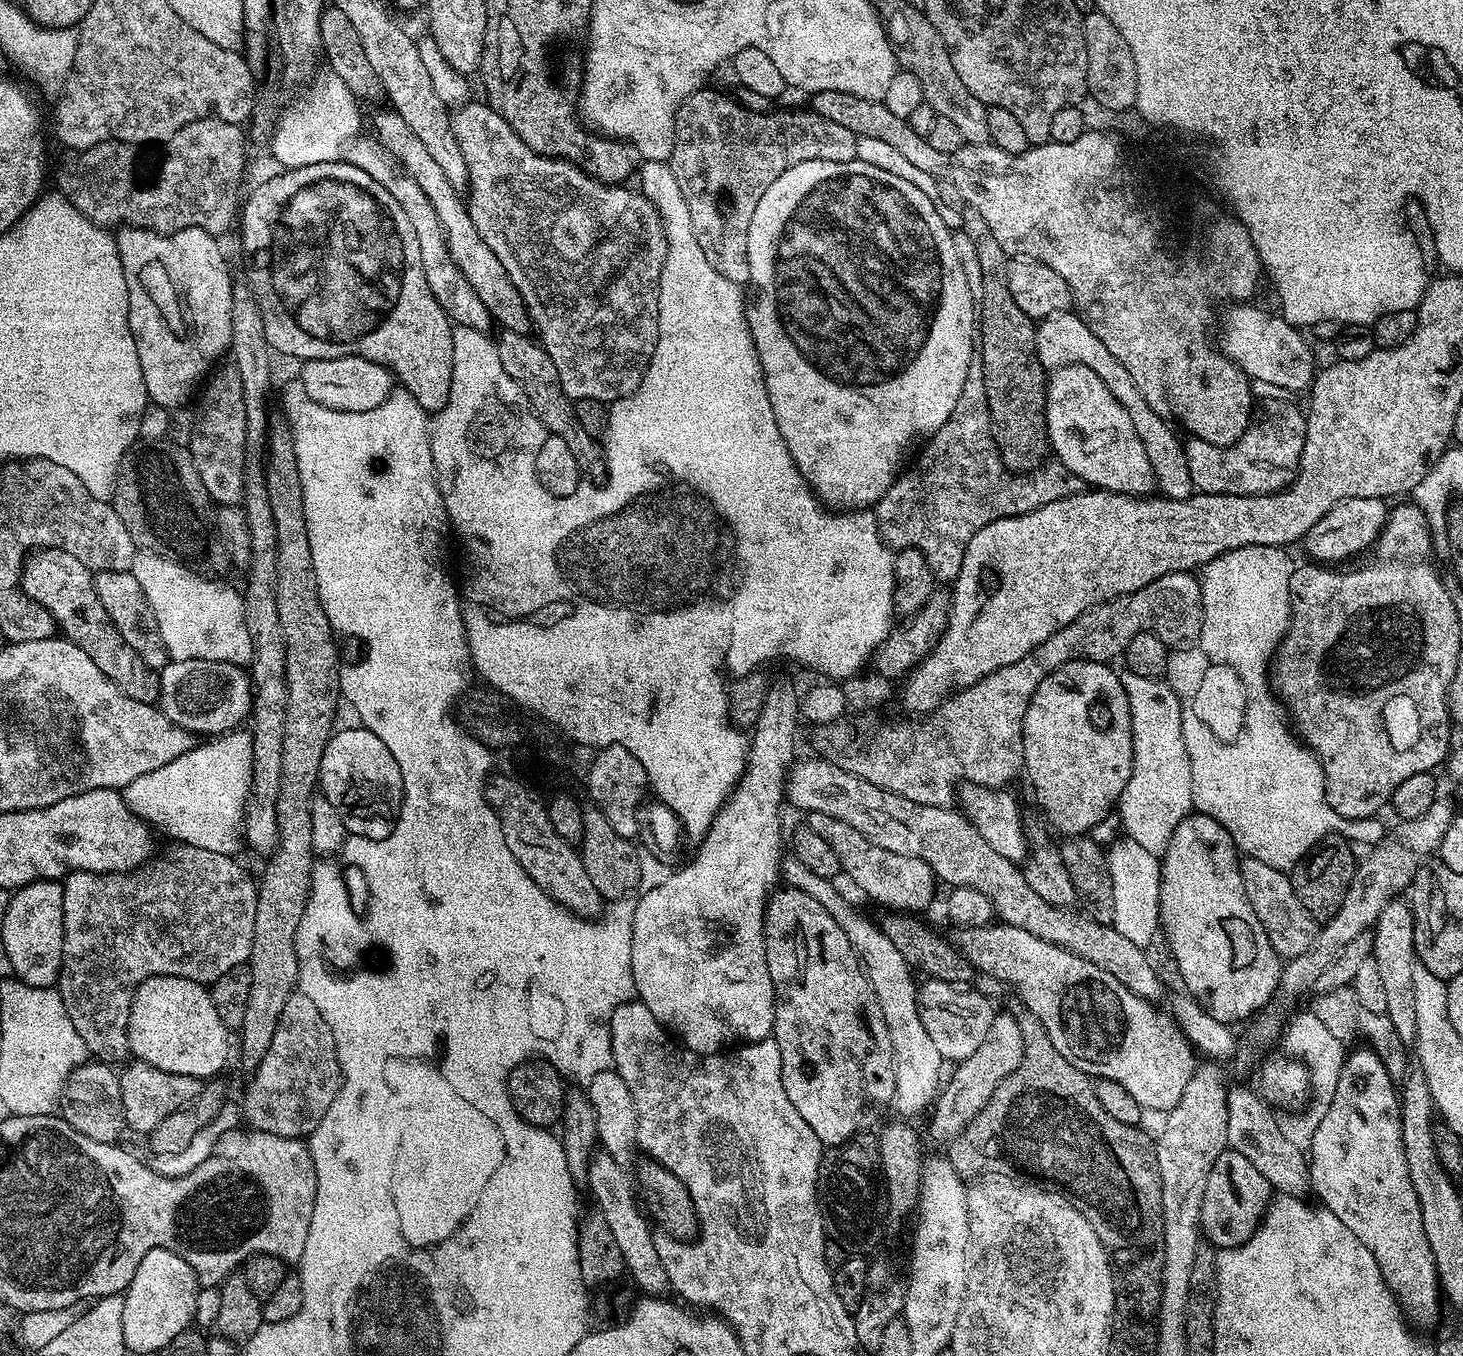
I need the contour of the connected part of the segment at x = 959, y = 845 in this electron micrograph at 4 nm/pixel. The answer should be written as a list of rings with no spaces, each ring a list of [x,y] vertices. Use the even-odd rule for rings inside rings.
[[[797,759],[788,769],[788,779],[783,781],[782,792],[789,805],[805,808],[808,814],[817,812],[829,816],[831,820],[839,820],[841,824],[858,830],[858,834],[882,850],[926,862],[937,881],[944,883],[945,880],[952,888],[973,888],[978,890],[978,894],[986,894],[993,913],[1003,923],[1030,930],[1030,934],[1038,938],[1070,950],[1078,954],[1078,958],[1086,958],[1086,962],[1094,962],[1094,966],[1106,970],[1106,974],[1114,974],[1114,978],[1118,978],[1118,982],[1135,996],[1156,1002],[1163,994],[1160,976],[1148,961],[1149,953],[1145,949],[1134,946],[1134,942],[1118,934],[1111,924],[1100,924],[1076,910],[1055,908],[1038,898],[1038,894],[1030,890],[1017,861],[1002,858],[1002,854],[998,854],[998,850],[991,848],[990,842],[978,834],[967,816],[955,807],[939,808],[910,802],[910,798],[882,790],[874,786],[874,782],[866,782],[866,778],[850,774],[829,760],[815,759]]]

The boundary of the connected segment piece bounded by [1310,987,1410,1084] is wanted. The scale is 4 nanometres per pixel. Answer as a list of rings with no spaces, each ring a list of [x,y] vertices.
[[[1351,987],[1315,995],[1313,999],[1314,1002],[1310,1004],[1310,1011],[1316,1018],[1321,1019],[1322,1026],[1326,1027],[1334,1037],[1345,1044],[1349,1043],[1354,1036],[1365,1038],[1363,1041],[1379,1055],[1392,1082],[1395,1084],[1403,1083],[1410,1071],[1406,1052],[1407,1045],[1394,1028],[1394,1024],[1390,1022],[1387,1013],[1376,1014],[1374,1011],[1367,1010],[1358,1002]]]

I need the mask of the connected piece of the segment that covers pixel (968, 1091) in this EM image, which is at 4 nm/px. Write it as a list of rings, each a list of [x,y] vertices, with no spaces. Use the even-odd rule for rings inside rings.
[[[997,1011],[990,1022],[990,1030],[986,1030],[986,1039],[970,1058],[959,1061],[952,1072],[952,1081],[941,1087],[934,1107],[931,1109],[932,1121],[928,1124],[928,1132],[934,1139],[943,1136],[955,1138],[964,1133],[964,1127],[990,1102],[994,1090],[1014,1070],[1018,1070],[1024,1061],[1024,1043],[1019,1019],[1008,1012]]]

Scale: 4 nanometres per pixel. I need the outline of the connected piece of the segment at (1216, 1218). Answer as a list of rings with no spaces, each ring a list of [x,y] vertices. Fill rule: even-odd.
[[[1225,1150],[1210,1170],[1206,1194],[1202,1198],[1200,1226],[1203,1239],[1216,1250],[1245,1244],[1255,1234],[1273,1199],[1271,1185],[1258,1170],[1254,1170],[1253,1164],[1242,1158],[1242,1154]]]

